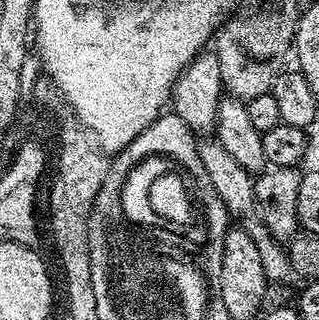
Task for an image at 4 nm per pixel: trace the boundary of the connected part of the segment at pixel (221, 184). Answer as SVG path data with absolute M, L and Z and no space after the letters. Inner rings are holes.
M203 139L198 142L201 163L205 163L205 171L209 174L209 179L213 182L213 187L217 190L217 195L221 195L221 203L225 203L228 214L232 218L243 217L241 228L247 232L249 239L257 243L257 251L261 254L261 267L265 271L268 282L283 283L286 277L292 276L291 261L287 258L286 248L276 241L275 236L267 230L263 220L259 218L255 203L255 177L241 163L221 147L218 139ZM211 140L211 141L207 141Z

